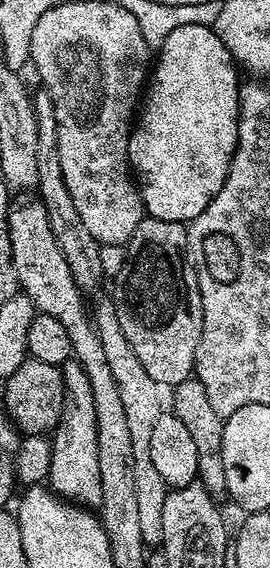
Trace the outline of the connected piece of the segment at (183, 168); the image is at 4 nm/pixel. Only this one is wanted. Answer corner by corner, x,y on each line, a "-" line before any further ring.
208,25
178,27
172,31
171,35
167,35
163,39
161,47
156,50
155,60
152,62
151,72
148,74
147,84
143,90
143,104
140,106
139,116
129,134
129,168
135,174
135,180
140,188
141,198
148,216
155,219
188,223
194,221
209,206
211,199
215,199
215,195
219,195
219,191
229,174
231,159
237,150
237,121
241,117
242,86
242,82
237,81
237,73
239,74
239,69
234,62
231,51
227,51
223,39
219,39
217,32

